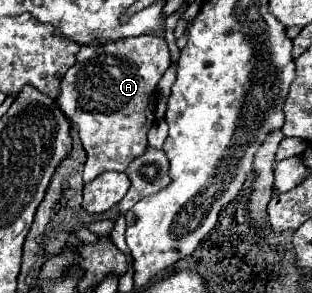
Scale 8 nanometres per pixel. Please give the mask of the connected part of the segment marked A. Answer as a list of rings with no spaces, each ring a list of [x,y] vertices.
[[[137,36],[107,46],[81,46],[75,66],[63,76],[59,106],[71,124],[77,126],[79,138],[87,152],[83,180],[91,182],[107,170],[125,172],[127,164],[145,152],[147,130],[155,122],[157,84],[169,68],[169,48],[165,38]]]

